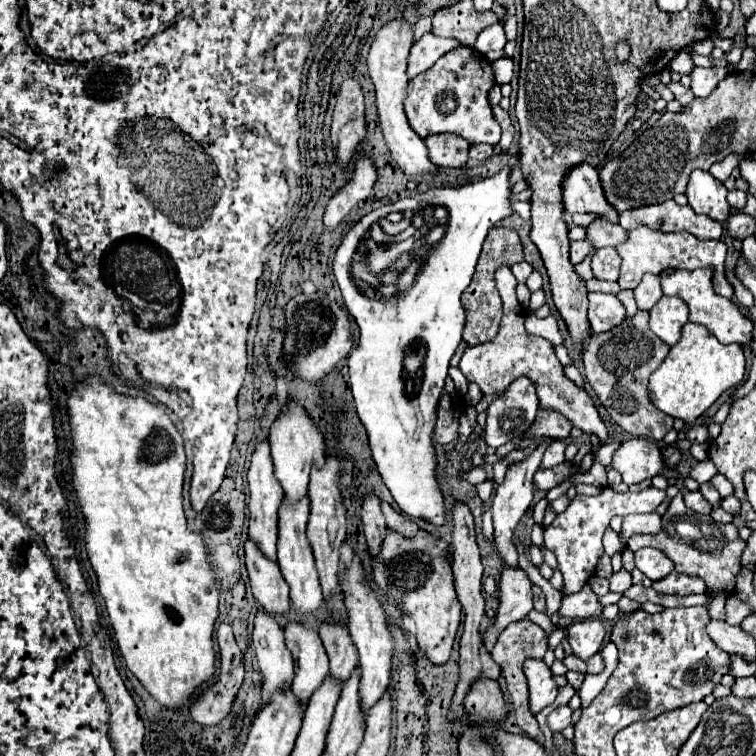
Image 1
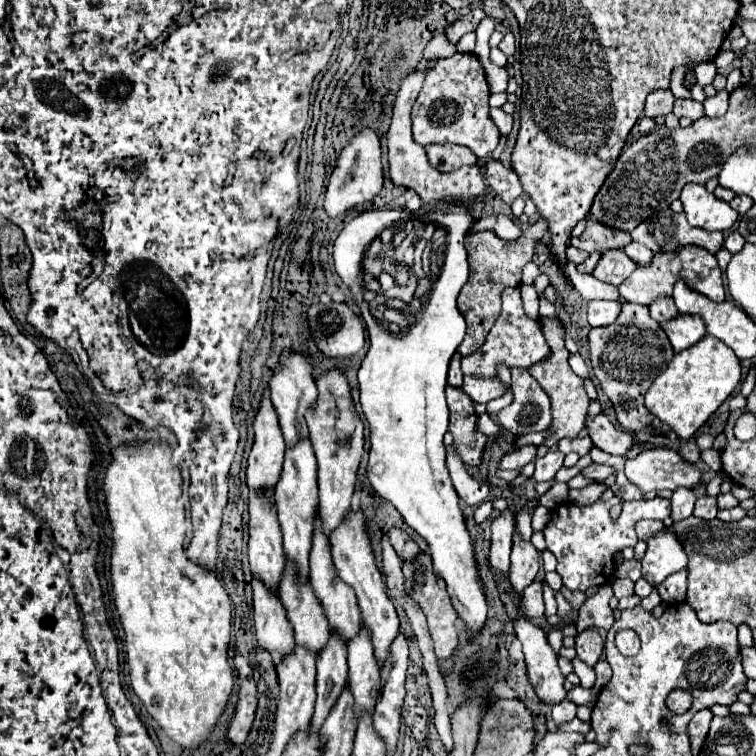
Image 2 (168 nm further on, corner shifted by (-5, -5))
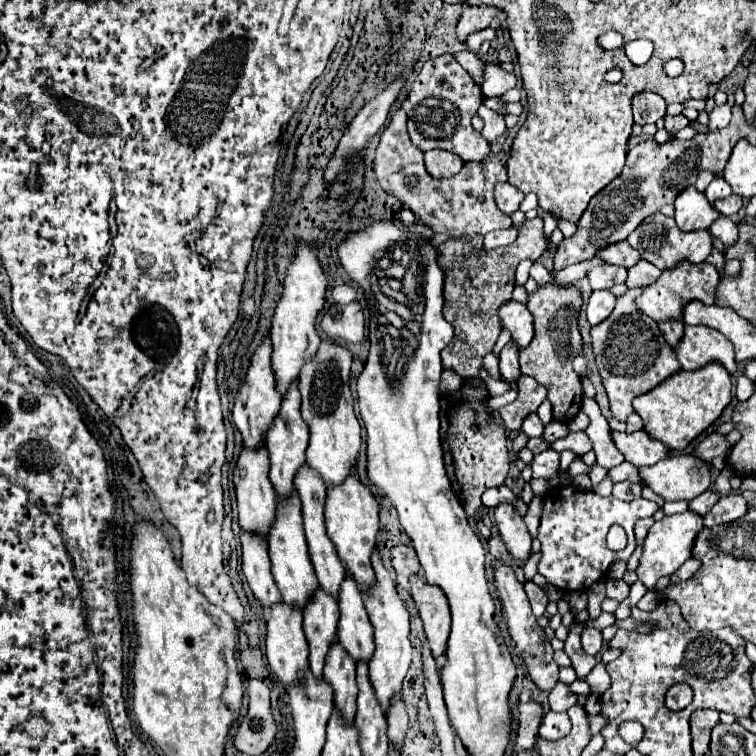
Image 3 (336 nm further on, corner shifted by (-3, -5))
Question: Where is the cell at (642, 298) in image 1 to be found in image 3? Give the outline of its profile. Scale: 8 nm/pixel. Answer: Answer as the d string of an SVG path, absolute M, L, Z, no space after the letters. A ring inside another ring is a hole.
M664 321L660 325L660 331L662 331L664 339L670 343L670 347L676 347L676 343L680 341L680 337L684 333L684 323L682 321Z

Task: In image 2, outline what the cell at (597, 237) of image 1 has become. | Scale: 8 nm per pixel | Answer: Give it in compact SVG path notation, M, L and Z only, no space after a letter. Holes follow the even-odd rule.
M630 243L628 245L628 249L624 249L624 253L636 263L636 265L642 265L642 267L646 267L646 265L650 265L652 263L652 251L648 249L648 247L644 247L644 245L636 245L636 243Z

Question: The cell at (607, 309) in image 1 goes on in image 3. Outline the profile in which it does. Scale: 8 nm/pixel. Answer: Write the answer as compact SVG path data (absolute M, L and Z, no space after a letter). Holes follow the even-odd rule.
M592 291L590 301L588 301L588 323L590 325L598 325L602 323L606 317L610 317L612 309L614 309L614 295L610 291Z

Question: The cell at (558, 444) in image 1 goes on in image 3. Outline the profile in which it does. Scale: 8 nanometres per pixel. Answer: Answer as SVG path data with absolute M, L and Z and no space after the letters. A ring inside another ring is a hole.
M546 449L532 459L534 479L552 479L558 475L558 453L554 449Z

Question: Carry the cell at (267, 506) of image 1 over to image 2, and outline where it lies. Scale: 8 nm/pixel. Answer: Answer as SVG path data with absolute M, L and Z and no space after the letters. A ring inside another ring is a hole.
M264 389L262 401L260 401L260 407L258 407L258 413L256 413L252 425L254 425L254 445L248 455L248 467L246 467L248 487L250 489L274 489L276 481L280 479L280 465L284 461L286 443L284 443L284 437L282 437L282 431L278 425L278 415L270 401L270 389Z

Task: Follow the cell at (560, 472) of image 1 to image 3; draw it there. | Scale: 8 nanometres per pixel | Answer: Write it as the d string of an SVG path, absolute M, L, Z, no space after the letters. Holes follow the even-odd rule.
M624 461L622 465L618 467L612 467L608 471L608 477L612 479L612 483L618 483L618 481L634 481L634 483L640 483L640 477L638 477L638 469L634 465L630 465L628 461Z

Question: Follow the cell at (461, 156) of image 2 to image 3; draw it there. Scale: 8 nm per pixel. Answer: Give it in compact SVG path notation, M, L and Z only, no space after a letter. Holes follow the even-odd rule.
M442 149L426 151L424 153L424 161L426 161L428 173L432 177L436 177L436 179L440 179L440 177L452 177L464 165L464 161L458 155L450 153L450 151L442 151Z

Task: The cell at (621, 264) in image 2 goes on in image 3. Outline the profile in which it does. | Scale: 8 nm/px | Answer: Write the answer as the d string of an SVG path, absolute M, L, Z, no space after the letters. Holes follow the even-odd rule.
M604 263L600 267L594 267L588 273L588 281L590 281L592 289L610 289L612 285L624 283L626 281L626 275L628 275L628 271L622 269L620 265Z

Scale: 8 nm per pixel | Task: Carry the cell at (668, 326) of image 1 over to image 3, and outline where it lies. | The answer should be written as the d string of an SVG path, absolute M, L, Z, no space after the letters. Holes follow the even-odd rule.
M684 327L682 341L678 341L678 349L674 349L682 369L698 369L710 361L722 363L730 373L736 371L734 349L722 333L710 327Z

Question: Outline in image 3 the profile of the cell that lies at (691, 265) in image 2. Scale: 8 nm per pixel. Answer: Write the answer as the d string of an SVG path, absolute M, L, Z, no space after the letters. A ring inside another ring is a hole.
M682 261L682 265L676 265L674 269L664 269L662 275L654 285L642 287L642 295L636 299L636 305L642 313L652 317L656 323L666 319L682 319L682 307L694 299L702 303L714 303L716 287L720 281L720 273L714 265L702 263L702 265L690 265L690 261Z

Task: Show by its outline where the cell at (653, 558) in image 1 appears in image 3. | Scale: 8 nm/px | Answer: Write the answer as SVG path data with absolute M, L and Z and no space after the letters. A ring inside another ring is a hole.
M690 509L684 513L678 513L678 515L664 517L662 521L656 521L650 527L646 541L644 541L644 553L642 553L640 565L636 569L638 581L642 581L652 591L660 577L666 577L666 575L670 577L674 571L678 571L678 567L682 567L684 561L690 559L692 543L694 543L700 529L702 529L702 517Z

